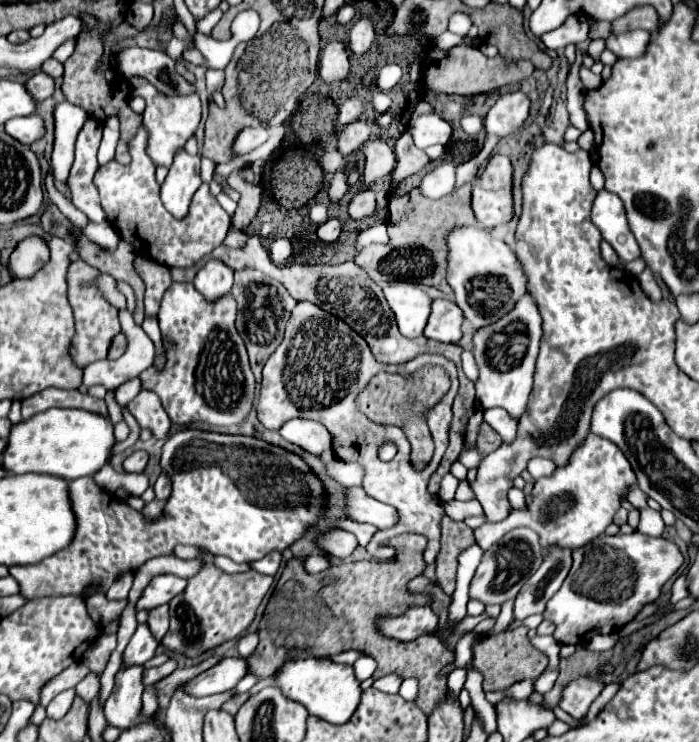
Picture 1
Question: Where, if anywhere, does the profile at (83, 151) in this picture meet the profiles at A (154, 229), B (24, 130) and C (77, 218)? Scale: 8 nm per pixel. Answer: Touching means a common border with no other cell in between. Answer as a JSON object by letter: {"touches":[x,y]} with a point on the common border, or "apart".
{"A":{"touches":[98,193]},"B":"apart","C":{"touches":[80,210]}}

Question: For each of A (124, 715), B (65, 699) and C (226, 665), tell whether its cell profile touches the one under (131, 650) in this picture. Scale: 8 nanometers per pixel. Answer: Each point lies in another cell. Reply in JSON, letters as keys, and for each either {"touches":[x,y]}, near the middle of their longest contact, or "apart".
{"A":{"touches":[132,663]},"B":"apart","C":"apart"}

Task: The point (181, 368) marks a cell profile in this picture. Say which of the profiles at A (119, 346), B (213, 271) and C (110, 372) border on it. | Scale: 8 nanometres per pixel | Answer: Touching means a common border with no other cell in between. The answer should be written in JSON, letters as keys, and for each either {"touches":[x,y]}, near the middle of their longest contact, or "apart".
{"A":"apart","B":{"touches":[205,296]},"C":{"touches":[144,369]}}

